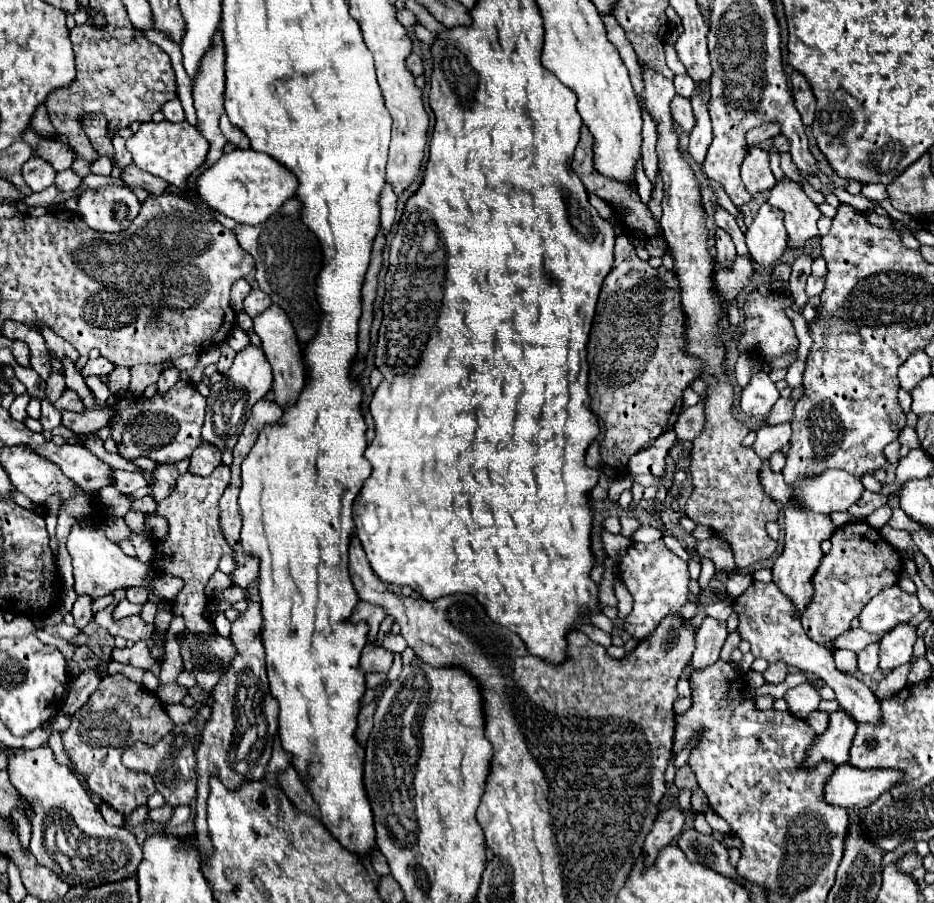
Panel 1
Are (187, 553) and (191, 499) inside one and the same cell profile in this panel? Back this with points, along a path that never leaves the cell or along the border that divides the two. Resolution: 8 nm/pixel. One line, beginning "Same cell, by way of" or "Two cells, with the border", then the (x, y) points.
Same cell, by way of (191, 526)

